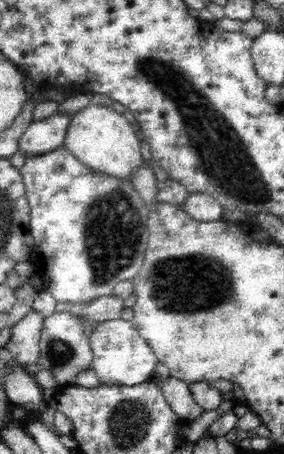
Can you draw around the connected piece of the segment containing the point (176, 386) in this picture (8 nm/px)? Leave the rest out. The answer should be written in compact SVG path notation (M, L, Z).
M169 377L166 380L159 381L162 393L172 408L172 412L180 416L181 419L197 419L204 409L192 396L189 389L189 382Z

